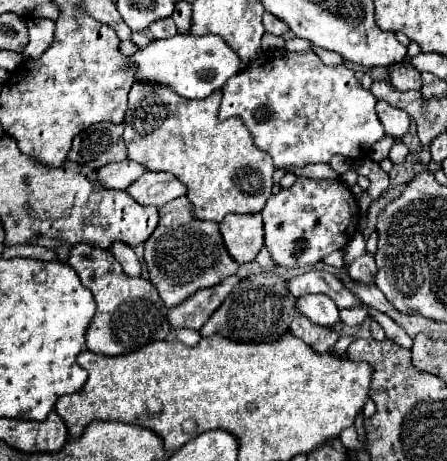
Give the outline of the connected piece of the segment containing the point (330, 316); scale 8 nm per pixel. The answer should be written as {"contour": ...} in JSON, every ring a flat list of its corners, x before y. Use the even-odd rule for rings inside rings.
{"contour":[[322,293,298,297,296,299,296,309,302,315,306,315,312,323,318,323,318,325,324,325,324,327,340,323,336,303,328,295,322,295]]}

